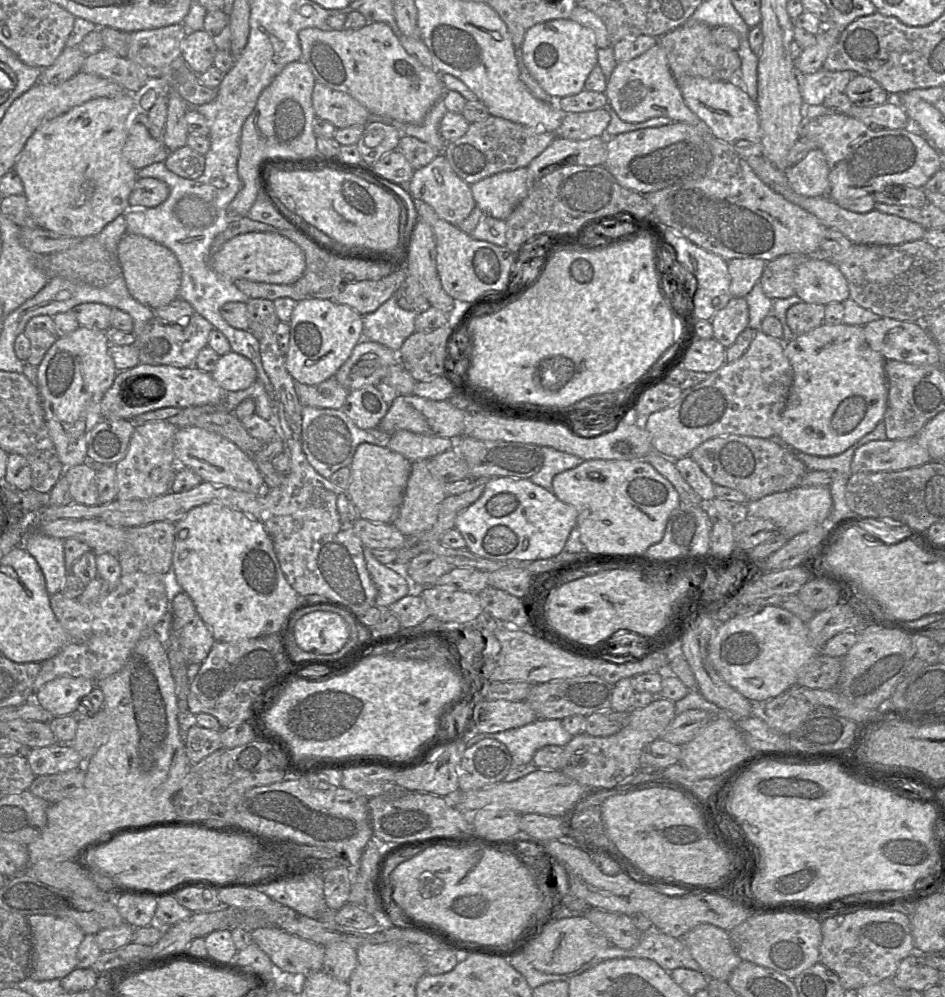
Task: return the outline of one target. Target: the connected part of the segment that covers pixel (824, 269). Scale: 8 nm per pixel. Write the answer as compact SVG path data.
M808 258L795 271L795 294L802 302L828 305L850 297L847 280L838 266L827 259Z

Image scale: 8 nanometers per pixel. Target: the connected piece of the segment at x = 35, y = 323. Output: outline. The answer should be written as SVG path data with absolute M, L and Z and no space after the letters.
M40 315L31 318L24 333L30 340L30 355L25 363L38 367L49 348L59 338L53 317Z

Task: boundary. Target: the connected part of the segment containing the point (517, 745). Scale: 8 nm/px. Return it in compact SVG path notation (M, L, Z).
M538 718L522 727L497 733L481 733L470 737L468 744L474 744L482 739L495 739L503 743L510 752L512 767L531 763L534 754L547 745L565 747L572 735L562 726L560 719Z

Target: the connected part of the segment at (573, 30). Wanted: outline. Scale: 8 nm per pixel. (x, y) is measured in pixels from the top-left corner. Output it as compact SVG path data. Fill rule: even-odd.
M571 18L532 26L525 33L521 48L530 74L553 99L576 95L584 90L589 74L598 64L594 33Z

